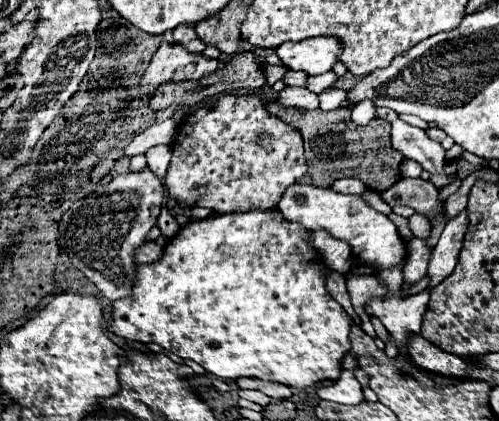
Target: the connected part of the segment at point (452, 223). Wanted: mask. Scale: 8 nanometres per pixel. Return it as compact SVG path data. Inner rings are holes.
M461 212L459 216L447 220L447 226L437 242L437 246L431 252L427 278L429 278L429 290L443 282L455 268L455 262L461 252L461 242L467 230L467 212Z

